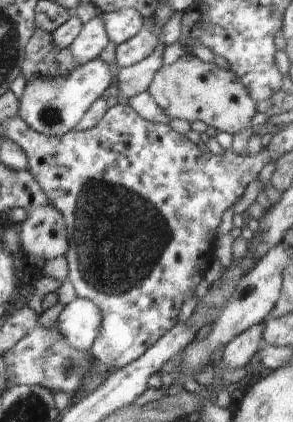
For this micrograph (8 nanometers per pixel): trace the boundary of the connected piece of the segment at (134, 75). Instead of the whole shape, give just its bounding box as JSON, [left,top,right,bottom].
[115,42,164,98]

